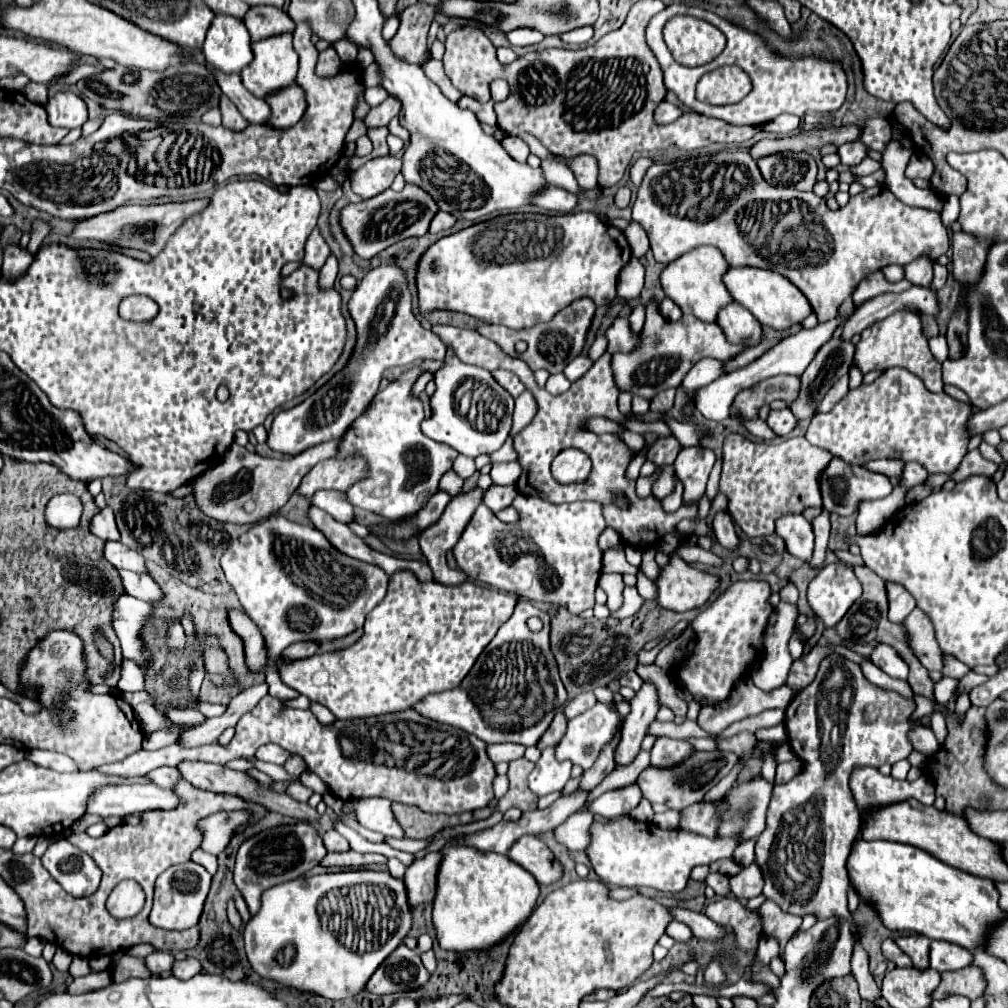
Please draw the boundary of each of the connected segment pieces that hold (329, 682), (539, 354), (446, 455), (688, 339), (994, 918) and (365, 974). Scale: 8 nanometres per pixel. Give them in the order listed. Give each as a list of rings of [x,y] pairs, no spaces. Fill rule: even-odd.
[[[408,570],[390,576],[386,598],[366,616],[360,640],[344,650],[314,654],[302,660],[276,660],[280,680],[312,702],[324,704],[338,720],[354,720],[400,712],[412,708],[422,696],[456,688],[474,666],[476,658],[494,638],[498,628],[512,616],[516,598],[496,588],[484,588],[474,582],[444,586],[440,582],[418,582]]]
[[[582,298],[582,300],[576,300],[576,304],[570,304],[568,308],[560,310],[550,322],[534,324],[534,326],[522,328],[522,330],[514,330],[514,328],[506,328],[506,326],[482,324],[482,326],[476,328],[476,332],[480,336],[496,342],[504,354],[508,354],[512,358],[524,360],[532,372],[544,368],[550,374],[558,374],[558,372],[562,372],[568,366],[570,360],[574,360],[582,352],[582,348],[586,344],[586,336],[588,336],[590,324],[592,324],[592,318],[594,318],[594,312],[596,312],[594,302],[590,298]],[[518,340],[524,340],[528,344],[528,350],[524,354],[518,354],[514,350],[514,344]]]
[[[422,360],[418,366],[400,374],[398,380],[390,382],[388,388],[376,394],[368,414],[360,416],[342,440],[342,452],[338,456],[352,456],[354,452],[370,460],[370,480],[354,484],[348,492],[348,500],[354,506],[370,510],[390,522],[404,522],[414,518],[440,490],[440,478],[452,470],[452,462],[458,452],[446,444],[438,444],[422,434],[420,422],[424,420],[424,408],[418,396],[412,396],[412,386],[424,372],[438,372],[444,362]]]
[[[658,304],[648,306],[646,322],[640,336],[642,340],[638,348],[628,354],[614,354],[612,364],[618,388],[646,400],[650,400],[660,390],[676,388],[698,360],[714,358],[726,362],[744,350],[742,344],[730,344],[718,324],[700,322],[696,316],[682,316],[678,322],[670,322],[662,318]]]
[[[856,840],[852,844],[852,852],[848,858],[848,876],[860,900],[866,900],[866,904],[878,912],[880,922],[894,932],[898,930],[922,934],[930,940],[946,940],[974,952],[982,948],[982,936],[986,936],[986,928],[1006,918],[1006,914],[998,908],[998,890],[994,888],[994,882],[942,864],[940,860],[916,846],[886,840]]]
[[[350,870],[340,874],[300,876],[292,882],[272,886],[262,894],[260,900],[262,906],[258,914],[252,916],[244,928],[246,954],[252,968],[264,978],[272,978],[286,986],[306,990],[330,1000],[350,998],[356,992],[360,992],[374,974],[374,970],[384,962],[384,958],[398,944],[402,944],[412,924],[412,912],[408,906],[404,882],[392,878],[388,872]],[[356,884],[380,884],[388,888],[390,898],[386,904],[380,904],[382,918],[378,918],[376,922],[370,920],[364,940],[366,946],[346,948],[342,936],[334,936],[334,926],[330,926],[330,920],[324,920],[316,906],[328,890]]]

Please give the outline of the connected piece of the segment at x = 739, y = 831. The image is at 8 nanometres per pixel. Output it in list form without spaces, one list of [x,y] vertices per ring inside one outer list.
[[[762,776],[748,782],[736,782],[726,796],[726,812],[720,816],[716,838],[738,836],[740,842],[756,838],[766,828],[766,810],[774,784]]]

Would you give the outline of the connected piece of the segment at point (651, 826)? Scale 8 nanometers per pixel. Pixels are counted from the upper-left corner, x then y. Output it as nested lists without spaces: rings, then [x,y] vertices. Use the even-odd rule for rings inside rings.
[[[618,816],[610,822],[592,822],[586,856],[598,878],[608,886],[646,886],[666,894],[678,894],[686,888],[694,866],[708,866],[716,860],[730,858],[736,846],[738,844],[730,844],[730,840],[712,840],[682,828],[662,830],[654,822],[640,822],[632,816]]]

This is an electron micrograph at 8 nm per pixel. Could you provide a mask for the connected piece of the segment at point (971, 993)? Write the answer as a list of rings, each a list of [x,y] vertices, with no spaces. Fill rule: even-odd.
[[[966,966],[956,972],[942,972],[942,982],[934,992],[936,1000],[942,1000],[946,996],[962,994],[970,1000],[976,1000],[986,990],[986,978],[978,966]]]

